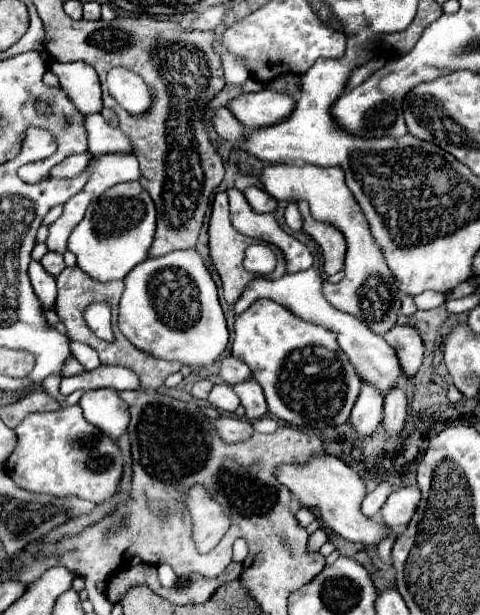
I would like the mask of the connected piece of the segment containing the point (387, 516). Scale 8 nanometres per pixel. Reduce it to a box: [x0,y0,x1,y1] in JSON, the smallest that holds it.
[381,486,421,528]

